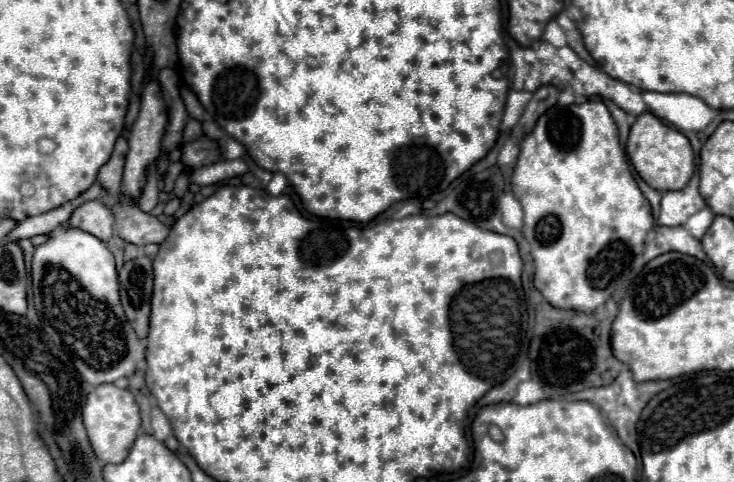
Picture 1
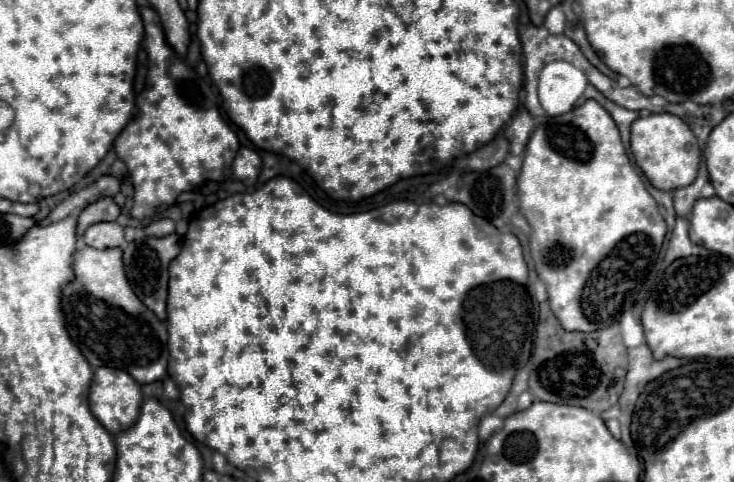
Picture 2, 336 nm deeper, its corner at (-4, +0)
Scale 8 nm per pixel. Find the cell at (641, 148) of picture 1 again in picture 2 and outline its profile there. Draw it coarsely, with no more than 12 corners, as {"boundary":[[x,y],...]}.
{"boundary":[[678,115],[632,123],[646,179],[674,191],[696,179],[700,147]]}

